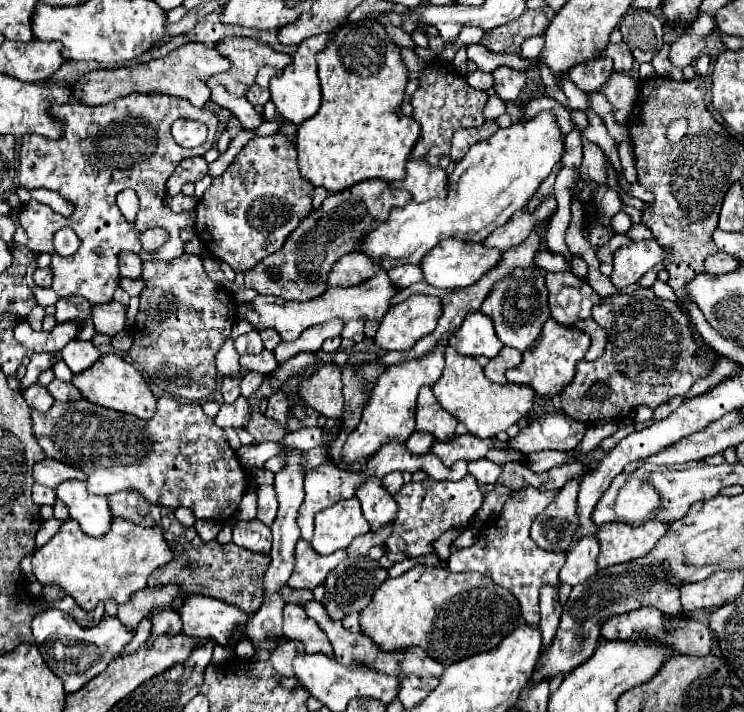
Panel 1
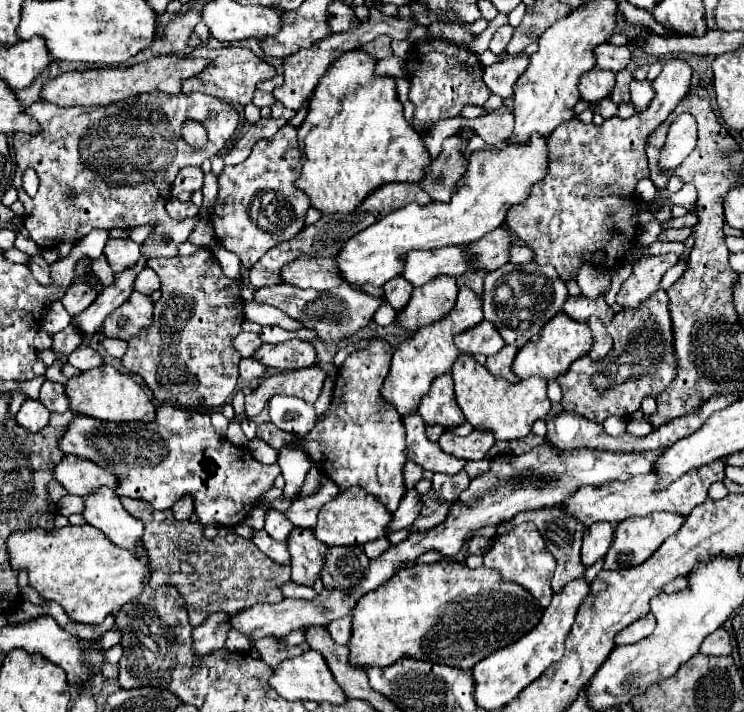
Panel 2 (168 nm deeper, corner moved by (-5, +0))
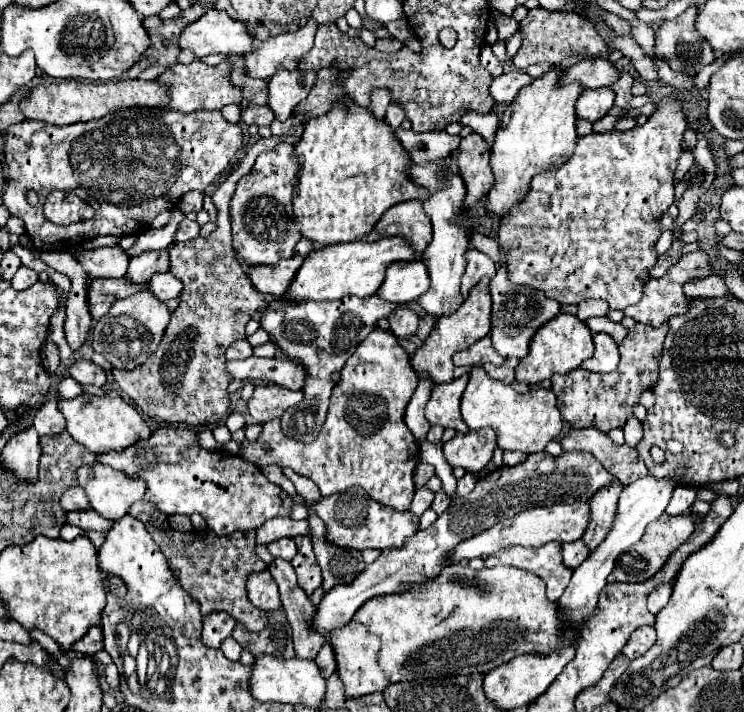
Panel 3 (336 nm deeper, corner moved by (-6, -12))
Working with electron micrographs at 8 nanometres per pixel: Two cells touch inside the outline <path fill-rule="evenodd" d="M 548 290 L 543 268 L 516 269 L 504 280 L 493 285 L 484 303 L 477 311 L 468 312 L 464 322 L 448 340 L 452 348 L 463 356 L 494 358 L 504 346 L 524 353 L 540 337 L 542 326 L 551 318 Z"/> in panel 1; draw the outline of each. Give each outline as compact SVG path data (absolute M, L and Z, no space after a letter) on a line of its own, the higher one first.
M543 268L516 269L504 280L493 285L479 308L483 315L491 316L498 339L505 346L524 353L532 348L540 337L542 326L551 318L548 307L548 290Z
M482 311L468 312L464 322L456 333L448 340L452 348L463 356L486 356L494 358L505 346L496 334L491 316L483 315Z

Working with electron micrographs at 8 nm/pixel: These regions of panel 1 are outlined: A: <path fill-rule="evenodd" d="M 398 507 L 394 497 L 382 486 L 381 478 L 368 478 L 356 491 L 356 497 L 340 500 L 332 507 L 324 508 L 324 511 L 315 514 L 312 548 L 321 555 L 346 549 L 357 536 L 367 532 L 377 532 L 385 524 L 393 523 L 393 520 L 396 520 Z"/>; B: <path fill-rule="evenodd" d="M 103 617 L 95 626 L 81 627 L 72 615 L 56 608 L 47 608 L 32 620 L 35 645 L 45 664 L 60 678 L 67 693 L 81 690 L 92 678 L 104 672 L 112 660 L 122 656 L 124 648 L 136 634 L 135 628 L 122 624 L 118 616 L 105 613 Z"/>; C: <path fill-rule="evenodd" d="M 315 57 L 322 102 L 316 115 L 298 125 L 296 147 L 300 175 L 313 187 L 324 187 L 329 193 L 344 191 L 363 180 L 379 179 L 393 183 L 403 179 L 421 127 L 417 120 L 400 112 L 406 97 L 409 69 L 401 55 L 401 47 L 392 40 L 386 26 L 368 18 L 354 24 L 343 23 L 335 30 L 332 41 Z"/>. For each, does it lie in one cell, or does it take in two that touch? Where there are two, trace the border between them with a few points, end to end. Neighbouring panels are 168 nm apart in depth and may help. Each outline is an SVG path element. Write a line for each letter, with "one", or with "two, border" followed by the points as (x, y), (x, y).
A: two, border (354, 497), (358, 500), (363, 517), (371, 531)
B: one
C: one

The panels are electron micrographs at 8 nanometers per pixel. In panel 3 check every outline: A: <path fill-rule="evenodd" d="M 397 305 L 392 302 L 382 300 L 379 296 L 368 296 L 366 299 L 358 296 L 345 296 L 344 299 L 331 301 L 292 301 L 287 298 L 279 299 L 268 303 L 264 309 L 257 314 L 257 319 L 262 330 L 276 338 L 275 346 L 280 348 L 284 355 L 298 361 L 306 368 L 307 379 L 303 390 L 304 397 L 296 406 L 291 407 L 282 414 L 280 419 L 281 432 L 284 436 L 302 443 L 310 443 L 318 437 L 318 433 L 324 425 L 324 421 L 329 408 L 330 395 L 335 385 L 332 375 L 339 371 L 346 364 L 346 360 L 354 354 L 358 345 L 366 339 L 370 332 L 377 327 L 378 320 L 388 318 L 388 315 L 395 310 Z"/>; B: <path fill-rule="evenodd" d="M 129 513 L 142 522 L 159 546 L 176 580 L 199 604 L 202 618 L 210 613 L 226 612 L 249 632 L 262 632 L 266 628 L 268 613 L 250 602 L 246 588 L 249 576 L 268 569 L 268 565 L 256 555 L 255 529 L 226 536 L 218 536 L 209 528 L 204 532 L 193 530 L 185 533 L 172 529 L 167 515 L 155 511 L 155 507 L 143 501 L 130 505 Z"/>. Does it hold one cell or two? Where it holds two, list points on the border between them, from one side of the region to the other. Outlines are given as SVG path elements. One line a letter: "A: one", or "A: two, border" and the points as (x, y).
A: one
B: one

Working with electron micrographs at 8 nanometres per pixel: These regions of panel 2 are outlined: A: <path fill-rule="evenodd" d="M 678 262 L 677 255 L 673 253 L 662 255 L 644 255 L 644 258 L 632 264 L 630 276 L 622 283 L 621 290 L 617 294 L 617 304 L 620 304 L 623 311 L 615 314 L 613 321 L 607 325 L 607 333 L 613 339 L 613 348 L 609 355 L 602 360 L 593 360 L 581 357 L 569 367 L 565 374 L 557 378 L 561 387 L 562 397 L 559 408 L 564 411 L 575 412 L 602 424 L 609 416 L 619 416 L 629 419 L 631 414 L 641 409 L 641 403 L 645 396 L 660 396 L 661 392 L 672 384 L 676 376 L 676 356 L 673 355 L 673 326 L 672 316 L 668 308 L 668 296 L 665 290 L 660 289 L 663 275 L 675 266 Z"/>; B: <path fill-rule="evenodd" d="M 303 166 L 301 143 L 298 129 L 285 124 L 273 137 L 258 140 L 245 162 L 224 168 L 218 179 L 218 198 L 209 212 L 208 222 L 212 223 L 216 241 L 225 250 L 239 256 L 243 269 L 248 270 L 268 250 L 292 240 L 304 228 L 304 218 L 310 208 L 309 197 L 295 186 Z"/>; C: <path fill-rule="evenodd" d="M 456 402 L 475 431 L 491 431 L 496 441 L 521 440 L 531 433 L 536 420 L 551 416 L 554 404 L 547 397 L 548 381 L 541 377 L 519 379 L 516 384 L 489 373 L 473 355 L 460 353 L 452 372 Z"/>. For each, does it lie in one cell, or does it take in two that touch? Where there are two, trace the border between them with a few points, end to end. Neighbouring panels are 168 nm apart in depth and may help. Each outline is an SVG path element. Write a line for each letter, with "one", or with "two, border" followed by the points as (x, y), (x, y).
A: two, border (659, 289), (645, 299), (638, 307), (624, 308)
B: one
C: one

